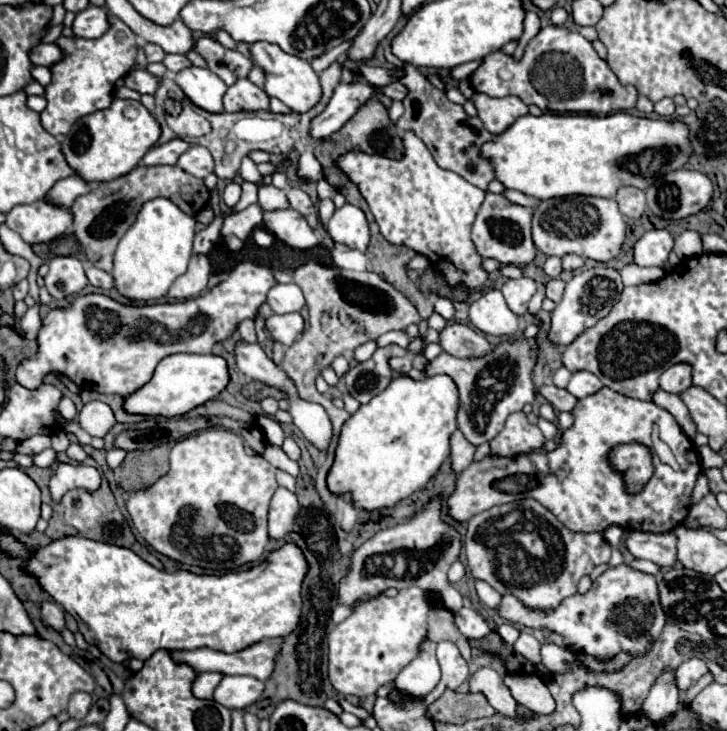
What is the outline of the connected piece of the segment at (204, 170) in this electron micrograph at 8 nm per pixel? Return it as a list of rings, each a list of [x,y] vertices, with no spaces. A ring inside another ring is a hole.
[[[191,146],[178,159],[178,167],[194,177],[206,177],[214,171],[214,160],[205,147]]]

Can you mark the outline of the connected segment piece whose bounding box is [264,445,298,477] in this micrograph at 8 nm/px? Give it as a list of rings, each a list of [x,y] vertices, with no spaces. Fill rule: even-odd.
[[[268,445],[266,451],[264,451],[264,457],[278,469],[286,471],[286,473],[292,473],[294,477],[298,477],[298,463],[288,459],[288,455],[284,455],[284,451],[278,447],[278,445]]]

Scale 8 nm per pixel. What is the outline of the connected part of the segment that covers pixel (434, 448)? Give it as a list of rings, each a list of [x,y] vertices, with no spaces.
[[[448,375],[424,377],[412,381],[408,377],[396,377],[388,389],[378,393],[370,403],[360,405],[360,409],[342,425],[338,447],[334,453],[334,463],[326,475],[326,485],[332,495],[350,495],[352,505],[362,511],[378,511],[394,507],[398,501],[410,497],[414,491],[422,489],[440,469],[440,465],[450,455],[450,433],[456,431],[456,407],[458,391]]]

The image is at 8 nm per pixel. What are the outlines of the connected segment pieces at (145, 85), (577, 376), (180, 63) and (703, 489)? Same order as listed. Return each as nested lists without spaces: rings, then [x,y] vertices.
[[[134,69],[130,71],[126,77],[124,77],[124,83],[126,87],[138,91],[138,93],[148,93],[148,95],[154,95],[158,85],[160,85],[160,77],[144,71],[144,69]]]
[[[576,371],[568,383],[568,391],[576,397],[576,399],[584,399],[588,395],[594,395],[602,389],[602,383],[596,375],[588,373],[588,371]]]
[[[166,55],[162,63],[168,67],[168,71],[174,71],[174,73],[178,73],[178,71],[182,71],[182,69],[192,65],[186,55]]]
[[[704,473],[698,475],[698,481],[696,481],[696,487],[694,487],[694,495],[692,495],[692,503],[698,503],[706,493],[708,493],[708,477]]]

